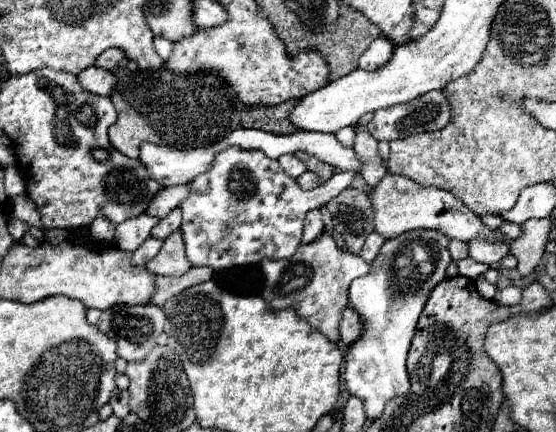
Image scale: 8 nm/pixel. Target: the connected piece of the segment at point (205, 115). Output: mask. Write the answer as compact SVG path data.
M120 69L118 73L118 83L112 93L112 103L118 111L118 121L110 127L110 143L124 153L126 157L138 159L138 149L142 143L154 143L162 147L178 147L178 149L194 149L194 147L204 147L210 143L216 143L218 139L224 139L230 131L234 129L264 129L270 133L294 133L296 129L292 127L288 115L298 101L284 101L276 107L248 107L242 105L232 87L226 85L218 75L176 75L168 69L164 71L134 71L126 73Z

